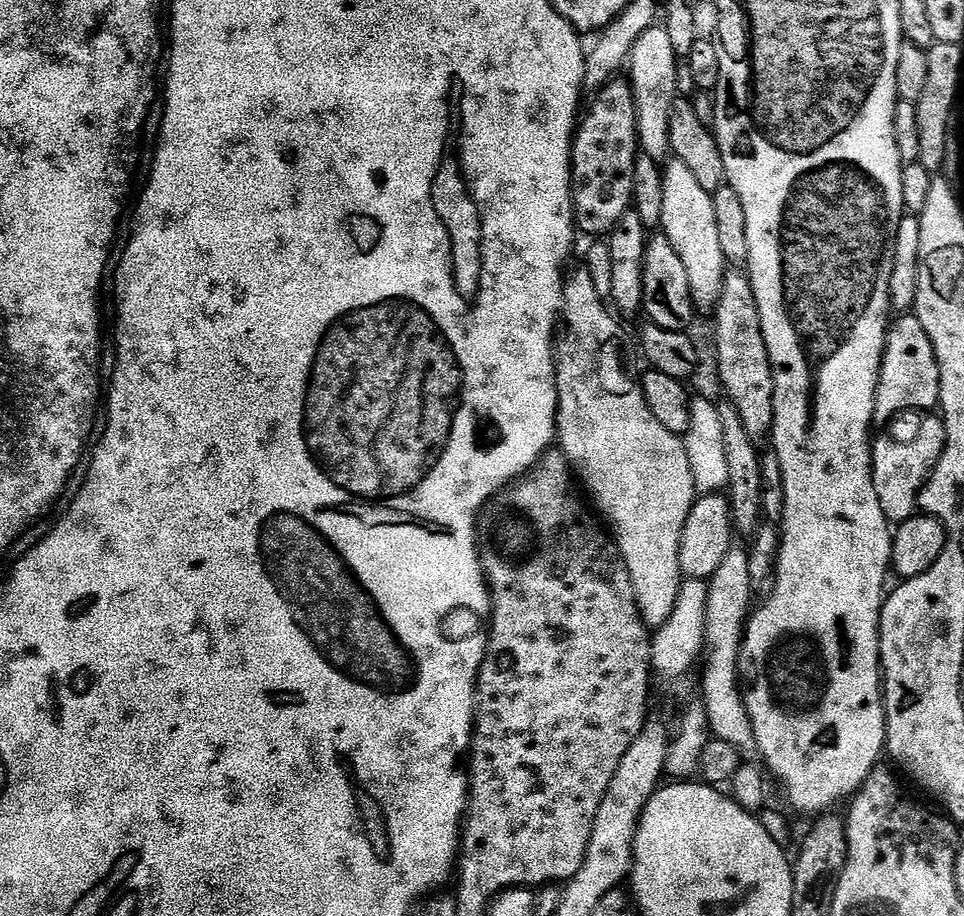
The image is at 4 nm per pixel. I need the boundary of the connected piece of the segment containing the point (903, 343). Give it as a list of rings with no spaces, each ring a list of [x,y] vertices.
[[[904,314],[899,319],[889,327],[888,341],[884,344],[880,381],[876,387],[876,409],[872,415],[872,423],[876,426],[890,423],[899,412],[908,412],[911,408],[932,410],[940,402],[940,367],[934,346],[916,315]]]

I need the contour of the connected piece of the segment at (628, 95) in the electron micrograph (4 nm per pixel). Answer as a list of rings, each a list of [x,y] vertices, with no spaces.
[[[615,78],[604,85],[599,91],[592,96],[592,105],[587,108],[583,113],[582,119],[579,121],[578,127],[574,133],[574,139],[572,142],[572,212],[576,216],[576,227],[581,233],[584,232],[588,238],[604,238],[611,232],[612,228],[620,221],[622,214],[629,211],[634,204],[634,166],[636,165],[637,156],[641,155],[641,147],[639,140],[639,128],[638,128],[638,110],[635,109],[634,90],[632,85],[627,79]]]

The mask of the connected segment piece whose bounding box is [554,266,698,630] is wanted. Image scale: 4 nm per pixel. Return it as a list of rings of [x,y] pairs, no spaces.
[[[580,266],[573,276],[571,273],[565,279],[562,331],[554,344],[556,390],[560,394],[556,407],[556,434],[559,451],[567,458],[575,479],[584,483],[583,491],[586,496],[588,491],[587,499],[590,504],[592,499],[593,504],[591,507],[606,525],[616,549],[620,551],[634,586],[634,598],[641,618],[649,629],[657,630],[670,618],[675,602],[678,601],[682,583],[682,526],[686,526],[686,518],[698,499],[698,493],[683,439],[670,434],[670,430],[666,430],[666,426],[662,426],[662,422],[650,414],[643,387],[637,381],[636,384],[632,381],[631,374],[620,361],[620,348],[616,345],[616,335],[620,332],[619,322],[598,294],[587,266]]]

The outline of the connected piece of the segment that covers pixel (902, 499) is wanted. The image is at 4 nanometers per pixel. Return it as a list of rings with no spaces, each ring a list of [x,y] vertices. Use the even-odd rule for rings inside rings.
[[[928,414],[920,424],[913,440],[891,440],[888,436],[875,437],[872,445],[872,477],[874,490],[878,490],[878,502],[882,506],[882,514],[893,525],[905,524],[911,516],[917,515],[920,493],[924,491],[929,476],[936,468],[937,462],[942,458],[942,450],[946,446],[946,430],[943,419],[936,414]]]

